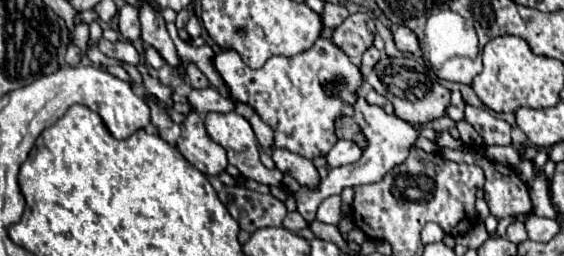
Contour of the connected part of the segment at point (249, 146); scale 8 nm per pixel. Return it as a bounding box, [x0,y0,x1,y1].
[204,111,282,185]

